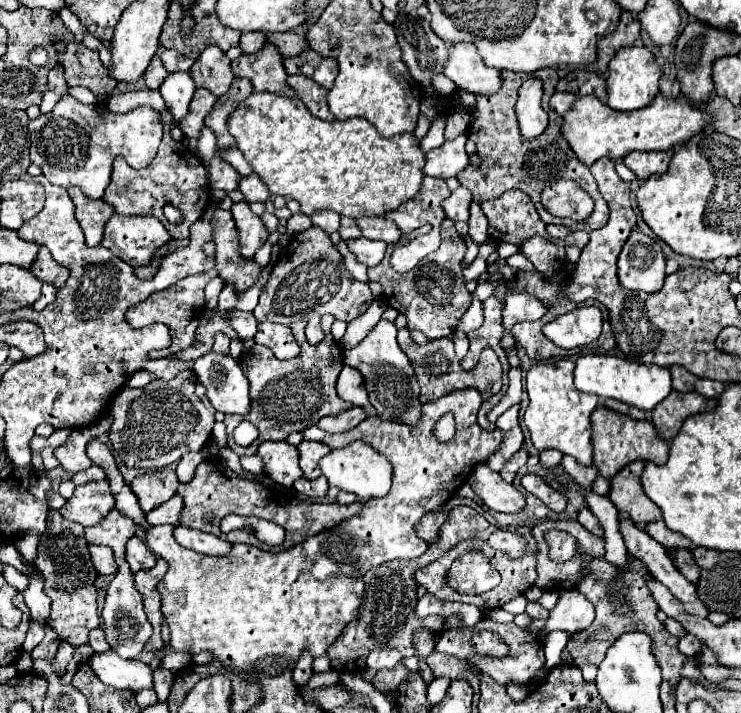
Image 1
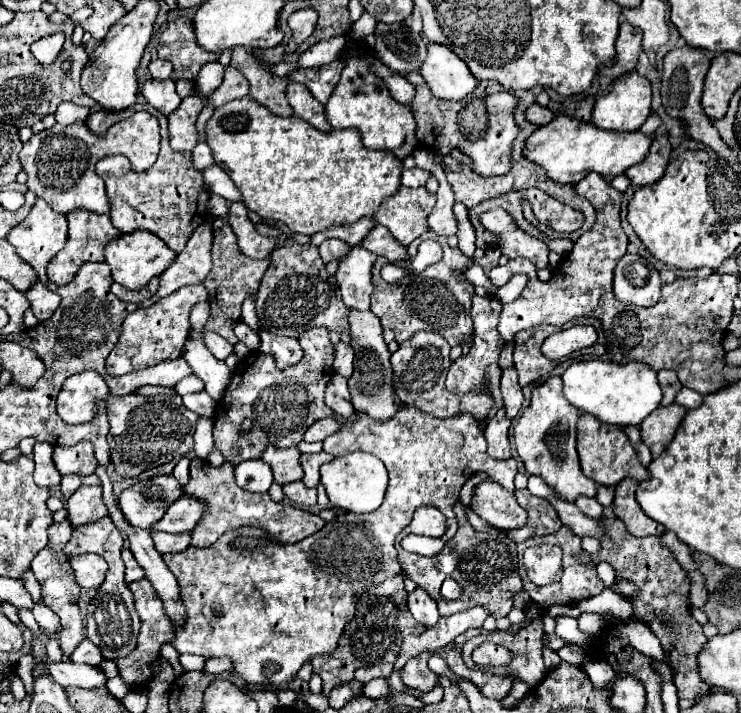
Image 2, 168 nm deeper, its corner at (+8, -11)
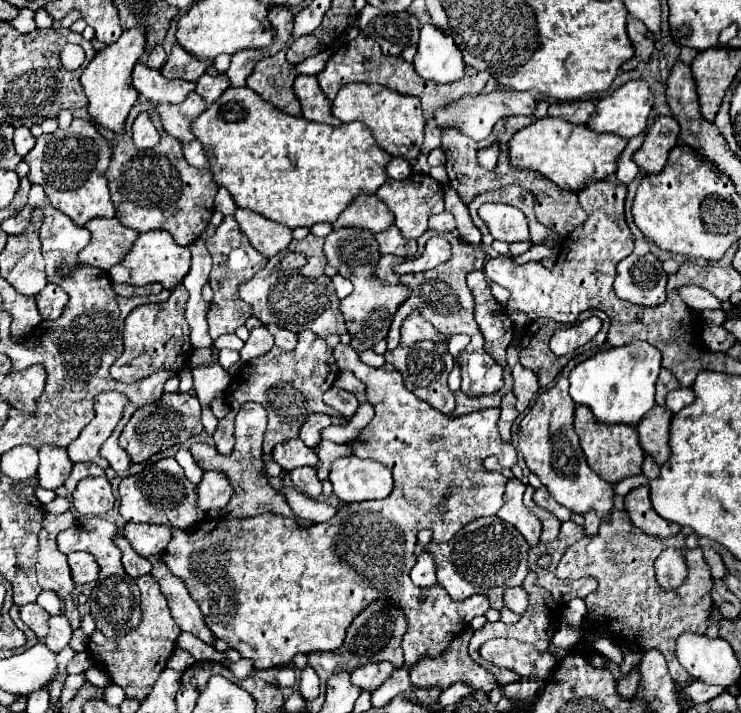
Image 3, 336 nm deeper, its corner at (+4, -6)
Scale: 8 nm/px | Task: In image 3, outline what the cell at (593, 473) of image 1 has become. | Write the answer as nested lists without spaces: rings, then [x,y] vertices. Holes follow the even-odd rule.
[[[588,511],[584,515],[584,531],[588,537],[594,537],[598,533],[598,527],[600,527],[600,519],[596,519],[596,513]]]

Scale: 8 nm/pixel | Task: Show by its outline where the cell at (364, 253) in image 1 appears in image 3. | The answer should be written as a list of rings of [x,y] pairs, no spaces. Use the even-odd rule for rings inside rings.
[[[334,275],[332,283],[334,283],[334,289],[336,289],[338,299],[344,299],[344,297],[348,297],[352,293],[352,283],[348,279],[344,279],[342,275]]]

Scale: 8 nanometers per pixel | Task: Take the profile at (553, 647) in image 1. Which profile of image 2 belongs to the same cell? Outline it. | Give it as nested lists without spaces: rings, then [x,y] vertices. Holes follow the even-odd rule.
[[[562,614],[562,616],[556,616],[554,620],[556,620],[555,634],[562,638],[562,640],[574,644],[580,642],[584,648],[592,644],[594,636],[584,636],[584,634],[578,630],[578,624],[574,622],[574,618]]]

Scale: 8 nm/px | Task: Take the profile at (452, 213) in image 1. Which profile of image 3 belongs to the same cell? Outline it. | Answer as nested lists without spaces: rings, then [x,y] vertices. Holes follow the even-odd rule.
[[[444,211],[444,213],[438,213],[438,215],[432,215],[428,219],[428,227],[434,229],[434,231],[454,231],[454,215]]]

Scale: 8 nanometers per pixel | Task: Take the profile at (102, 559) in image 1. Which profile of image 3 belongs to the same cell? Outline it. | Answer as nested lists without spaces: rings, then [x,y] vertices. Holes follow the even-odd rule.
[[[82,551],[70,553],[68,565],[72,571],[74,583],[90,583],[90,581],[98,579],[98,567],[96,567],[96,559],[92,559],[92,555],[86,555]]]

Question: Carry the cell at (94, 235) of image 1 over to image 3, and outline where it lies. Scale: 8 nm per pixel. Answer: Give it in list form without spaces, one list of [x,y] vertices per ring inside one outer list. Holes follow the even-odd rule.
[[[92,219],[86,223],[86,229],[92,239],[80,251],[78,261],[94,265],[102,271],[118,265],[140,235],[136,229],[128,229],[116,219]]]

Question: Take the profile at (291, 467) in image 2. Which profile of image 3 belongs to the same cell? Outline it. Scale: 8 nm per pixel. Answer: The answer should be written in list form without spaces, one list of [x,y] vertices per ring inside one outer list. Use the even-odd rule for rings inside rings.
[[[292,439],[292,441],[284,441],[280,445],[274,447],[272,451],[274,461],[284,469],[284,471],[292,471],[296,467],[316,467],[318,463],[318,455],[312,447],[306,447],[300,439]]]

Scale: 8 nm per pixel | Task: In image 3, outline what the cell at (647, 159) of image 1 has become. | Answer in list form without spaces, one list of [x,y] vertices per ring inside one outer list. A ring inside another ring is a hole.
[[[656,117],[648,127],[644,145],[634,153],[634,161],[646,173],[660,173],[668,161],[670,149],[678,141],[678,123],[674,117]]]

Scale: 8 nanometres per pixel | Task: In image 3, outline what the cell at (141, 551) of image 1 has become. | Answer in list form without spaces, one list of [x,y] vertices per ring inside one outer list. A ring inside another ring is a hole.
[[[116,535],[114,543],[122,551],[122,565],[124,565],[124,571],[130,577],[140,577],[140,575],[150,573],[150,569],[152,569],[150,561],[140,557],[140,555],[136,555],[136,551],[132,551],[132,545],[126,539],[122,539],[122,535]]]

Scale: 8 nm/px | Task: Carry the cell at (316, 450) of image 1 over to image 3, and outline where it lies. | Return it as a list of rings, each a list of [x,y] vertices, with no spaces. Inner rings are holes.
[[[322,441],[318,447],[316,447],[316,453],[322,461],[322,467],[318,469],[318,479],[324,481],[328,479],[328,473],[330,473],[330,467],[332,467],[332,461],[338,459],[338,457],[344,457],[344,455],[352,455],[352,447],[350,443],[332,443],[332,441]]]

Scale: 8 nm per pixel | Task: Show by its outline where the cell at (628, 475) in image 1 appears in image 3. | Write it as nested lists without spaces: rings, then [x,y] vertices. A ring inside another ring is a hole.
[[[642,485],[626,495],[626,511],[632,519],[632,523],[642,529],[646,535],[656,535],[656,537],[674,537],[682,531],[680,525],[670,523],[662,519],[652,503],[650,503],[650,487]]]

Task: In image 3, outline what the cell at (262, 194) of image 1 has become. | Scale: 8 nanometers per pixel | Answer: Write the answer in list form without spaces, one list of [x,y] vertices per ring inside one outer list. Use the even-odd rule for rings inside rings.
[[[200,141],[182,143],[182,151],[184,151],[184,157],[188,159],[188,163],[192,163],[194,167],[208,167],[208,159],[206,159],[206,153],[204,153],[204,147],[200,145]]]

